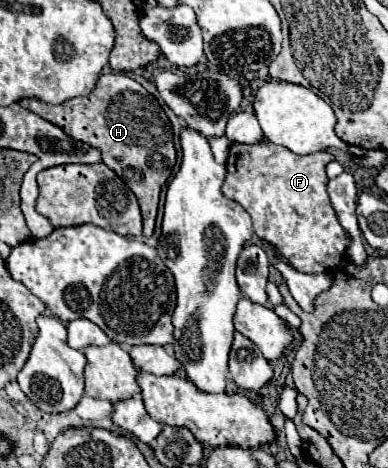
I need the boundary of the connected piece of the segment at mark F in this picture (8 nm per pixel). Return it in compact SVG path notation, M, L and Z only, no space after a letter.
M273 143L231 145L223 193L237 201L253 219L255 235L273 245L297 271L327 273L337 267L351 245L351 235L341 227L327 193L325 165L333 161L327 151L295 155Z

